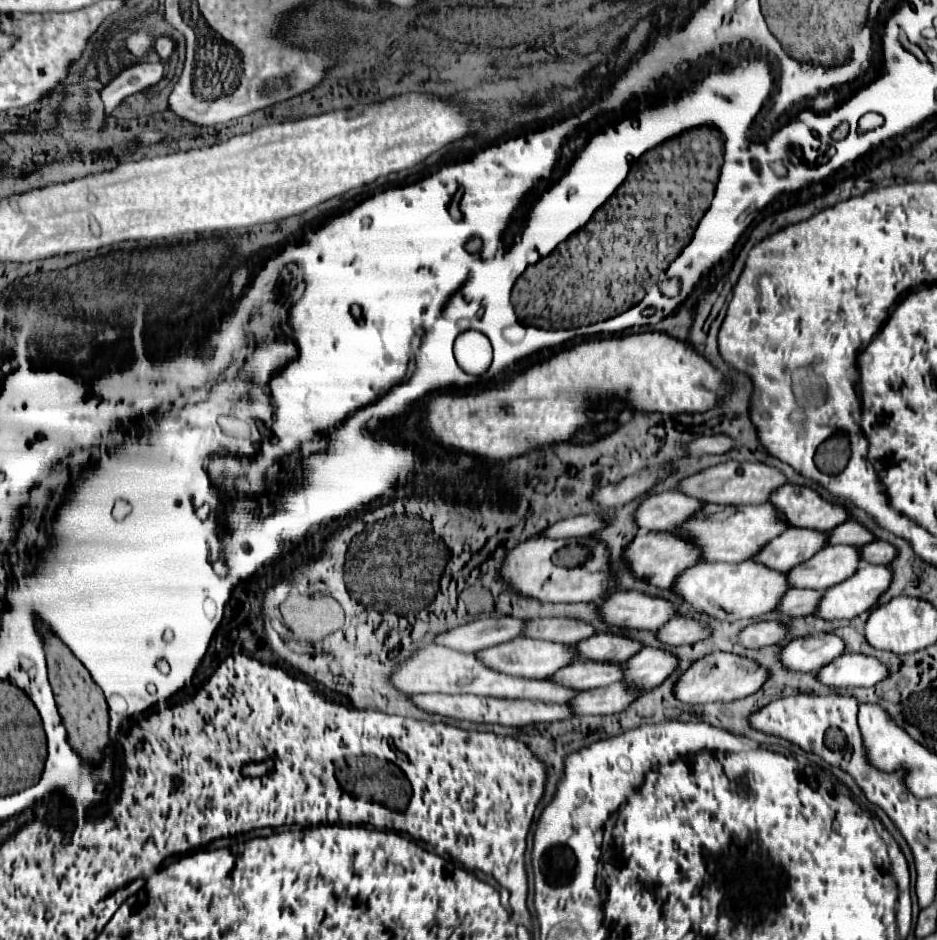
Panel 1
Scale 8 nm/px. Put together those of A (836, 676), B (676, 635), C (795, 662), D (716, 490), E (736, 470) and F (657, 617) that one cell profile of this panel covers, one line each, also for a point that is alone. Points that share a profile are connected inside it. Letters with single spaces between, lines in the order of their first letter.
A
B
C
D E
F

